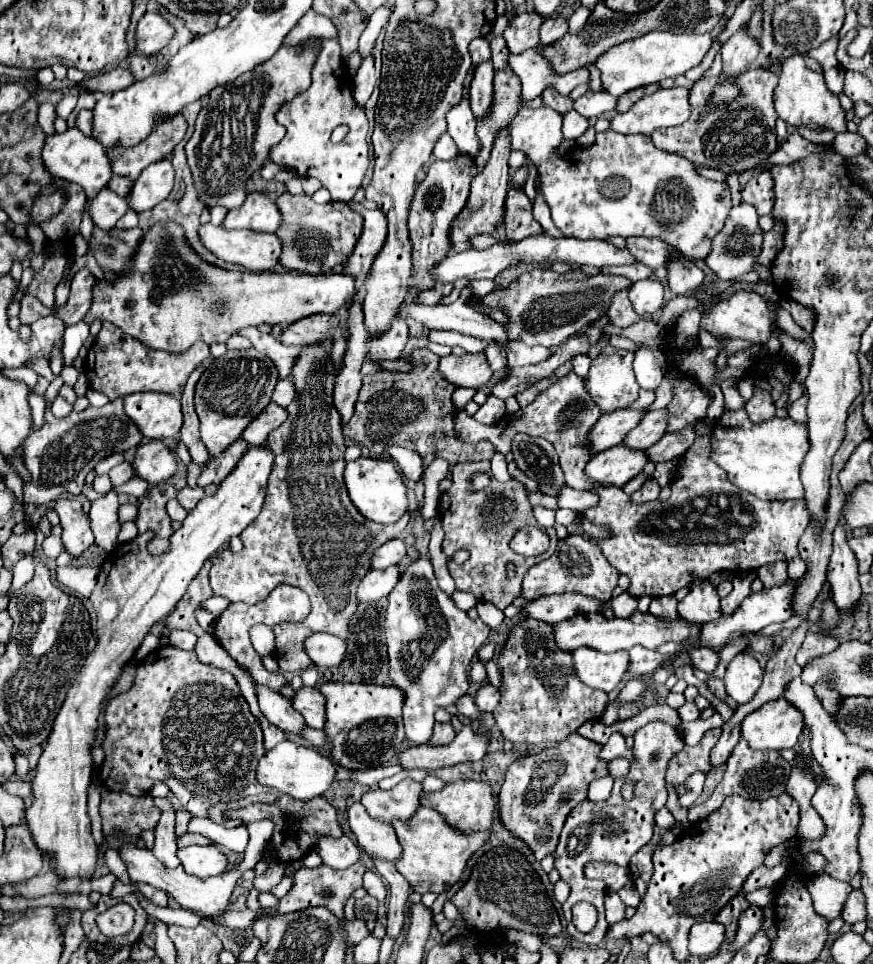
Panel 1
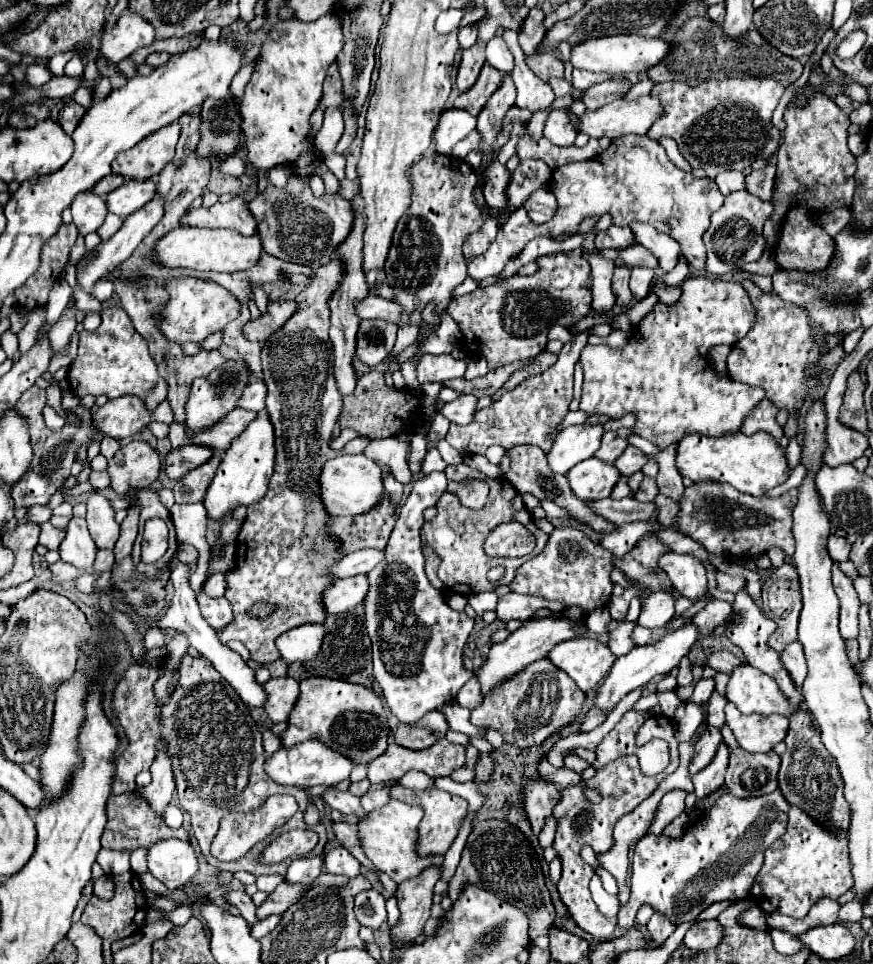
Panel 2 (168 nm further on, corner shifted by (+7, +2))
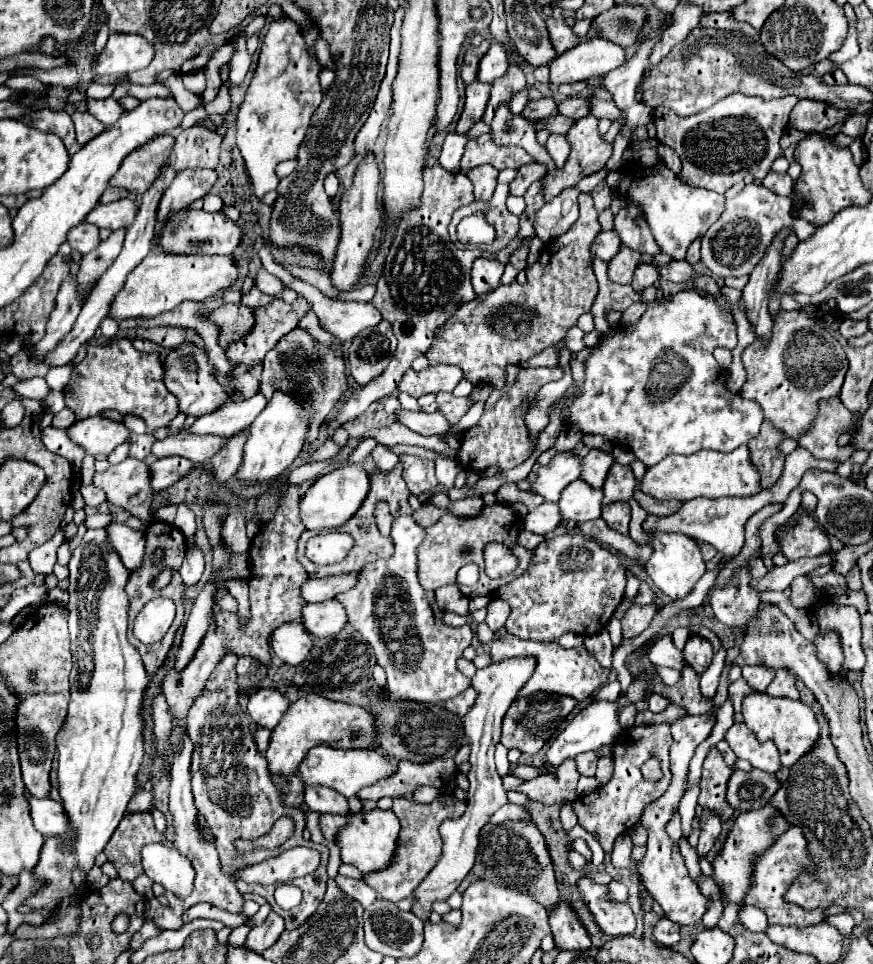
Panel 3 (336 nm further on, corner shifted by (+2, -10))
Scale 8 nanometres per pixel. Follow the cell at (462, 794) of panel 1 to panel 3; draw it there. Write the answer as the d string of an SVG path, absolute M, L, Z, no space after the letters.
M446 795L444 799L434 799L432 803L416 803L416 801L408 801L404 797L394 799L394 815L400 819L400 835L396 841L396 849L392 855L392 863L380 871L372 871L366 873L362 877L364 883L368 883L380 899L390 899L394 903L410 897L414 893L414 889L422 883L422 879L432 871L432 867L438 863L440 859L440 851L442 851L442 843L440 843L440 833L438 827L442 821L446 819L456 819L464 813L466 803L458 801L452 795Z

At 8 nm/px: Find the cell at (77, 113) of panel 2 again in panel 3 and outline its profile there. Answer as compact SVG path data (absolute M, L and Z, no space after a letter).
M74 113L72 115L72 121L76 125L76 137L78 137L78 143L80 145L86 145L90 139L94 139L96 135L100 135L106 125L100 123L98 119L94 119L90 113Z

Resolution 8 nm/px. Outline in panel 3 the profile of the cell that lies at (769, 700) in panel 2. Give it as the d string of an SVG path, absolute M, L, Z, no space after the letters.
M754 693L744 699L742 707L744 723L754 731L758 741L774 741L774 745L780 751L780 761L784 767L792 767L800 757L804 757L808 751L812 751L820 739L820 725L810 709L810 705L802 703L800 699L776 699L766 693Z

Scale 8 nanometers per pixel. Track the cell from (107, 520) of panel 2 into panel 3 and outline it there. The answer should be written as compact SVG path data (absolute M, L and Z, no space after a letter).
M110 523L106 527L108 537L112 547L116 547L116 553L120 555L122 563L130 569L136 571L142 565L144 559L144 531L130 529L120 523Z

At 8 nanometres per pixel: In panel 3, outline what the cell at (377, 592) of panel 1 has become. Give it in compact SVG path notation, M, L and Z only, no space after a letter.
M334 599L316 605L308 603L302 607L302 627L314 637L336 635L344 625L346 625L344 607L340 607L340 603L334 603Z

